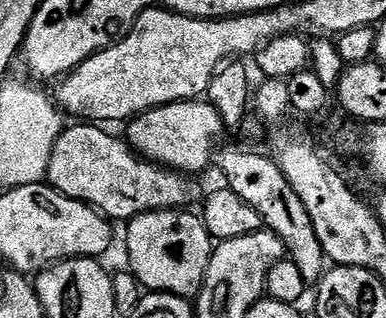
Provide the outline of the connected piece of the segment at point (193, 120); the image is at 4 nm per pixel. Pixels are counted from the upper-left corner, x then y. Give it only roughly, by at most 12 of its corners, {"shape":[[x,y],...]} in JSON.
{"shape":[[205,100],[144,110],[127,141],[146,162],[190,176],[223,135]]}

